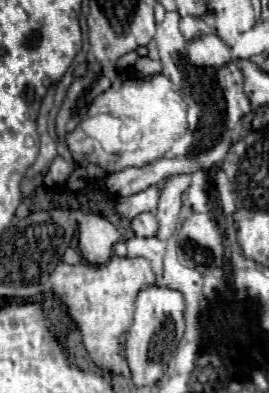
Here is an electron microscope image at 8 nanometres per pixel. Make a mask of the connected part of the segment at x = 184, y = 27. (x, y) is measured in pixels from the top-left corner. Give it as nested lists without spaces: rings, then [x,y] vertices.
[[[192,16],[180,18],[180,30],[182,30],[182,34],[184,34],[186,40],[192,40],[192,38],[196,38],[200,34],[200,30],[196,28],[196,22],[194,22]]]

